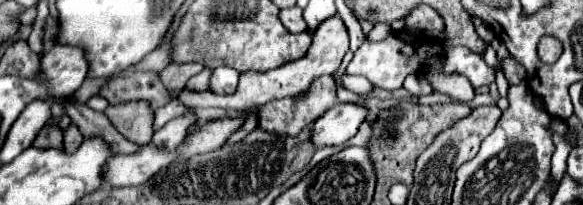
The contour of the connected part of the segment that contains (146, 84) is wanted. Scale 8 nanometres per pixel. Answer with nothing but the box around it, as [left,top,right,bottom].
[100,71,170,109]

